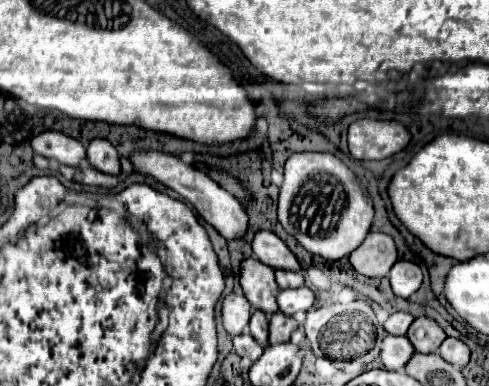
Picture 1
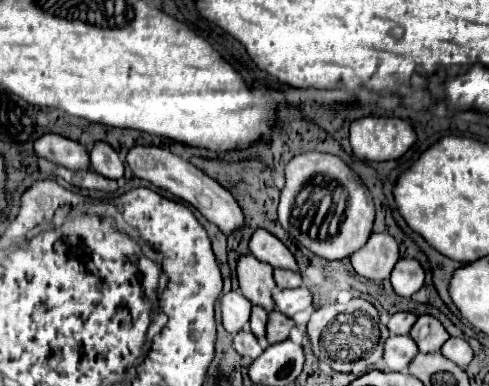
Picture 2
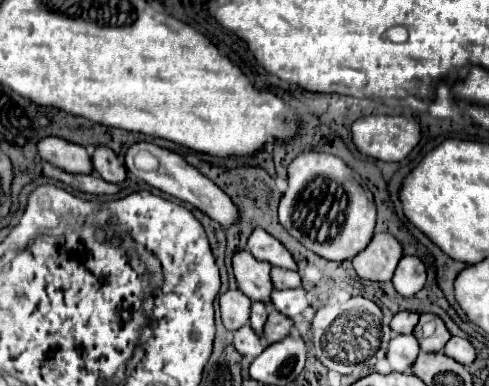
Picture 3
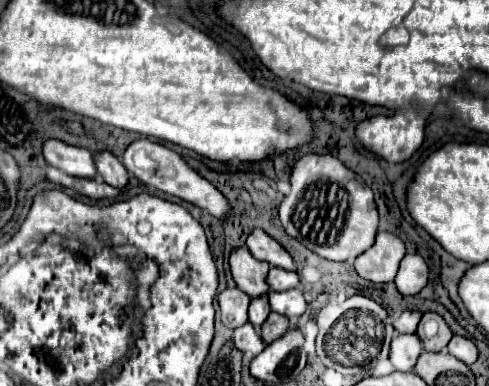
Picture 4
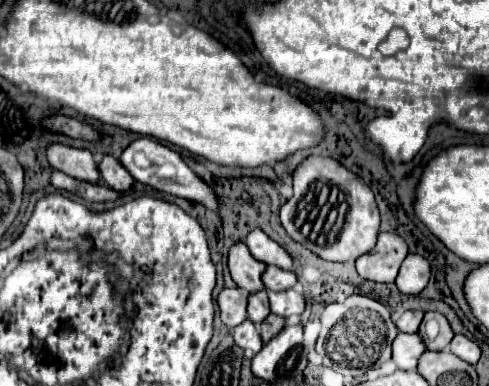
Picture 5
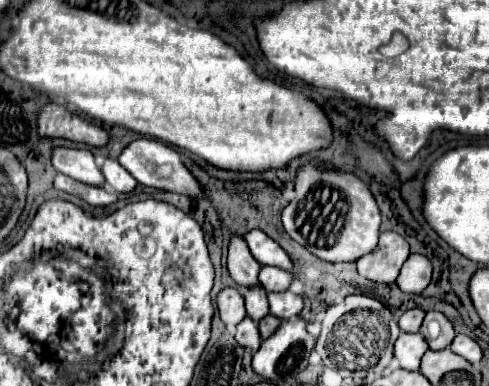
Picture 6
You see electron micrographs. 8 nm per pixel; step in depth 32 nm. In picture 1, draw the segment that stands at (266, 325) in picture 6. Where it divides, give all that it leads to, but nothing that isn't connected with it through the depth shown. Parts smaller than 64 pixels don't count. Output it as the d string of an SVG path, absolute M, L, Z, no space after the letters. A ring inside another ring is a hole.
M282 312L272 314L270 318L270 344L284 344L290 342L292 332L298 328L298 322L292 316L286 316Z

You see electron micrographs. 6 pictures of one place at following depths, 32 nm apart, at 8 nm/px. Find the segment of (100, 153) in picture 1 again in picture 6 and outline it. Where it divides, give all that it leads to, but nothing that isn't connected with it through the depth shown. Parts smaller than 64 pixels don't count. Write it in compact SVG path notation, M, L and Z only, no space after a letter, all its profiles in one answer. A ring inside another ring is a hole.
M106 158L104 164L102 164L102 174L106 178L106 182L116 190L116 192L122 192L122 194L128 194L136 188L136 180L130 176L130 172L126 172L118 160L114 158Z

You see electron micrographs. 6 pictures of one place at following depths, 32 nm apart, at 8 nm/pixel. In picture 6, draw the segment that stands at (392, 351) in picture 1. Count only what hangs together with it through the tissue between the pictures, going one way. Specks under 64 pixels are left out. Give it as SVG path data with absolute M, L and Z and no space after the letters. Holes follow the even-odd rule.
M400 334L394 344L394 358L404 370L418 370L422 354L428 350L424 336L420 334Z

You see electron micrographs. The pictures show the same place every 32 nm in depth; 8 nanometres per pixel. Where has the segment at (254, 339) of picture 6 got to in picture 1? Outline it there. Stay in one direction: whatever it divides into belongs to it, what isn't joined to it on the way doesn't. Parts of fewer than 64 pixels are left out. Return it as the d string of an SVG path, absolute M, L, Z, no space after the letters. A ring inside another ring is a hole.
M240 334L234 338L234 350L238 356L248 356L252 362L258 360L264 352L260 348L260 344L256 344L256 340L252 340L252 336L248 336L248 334Z

